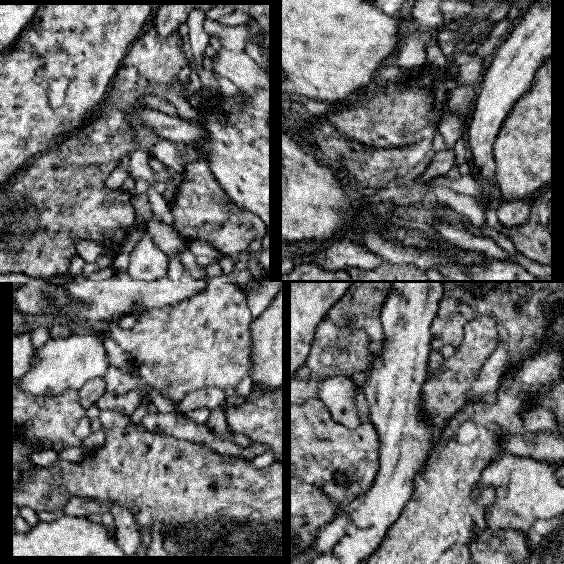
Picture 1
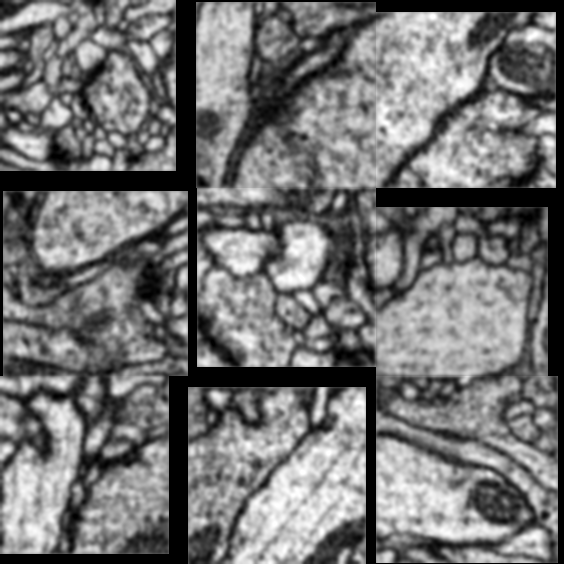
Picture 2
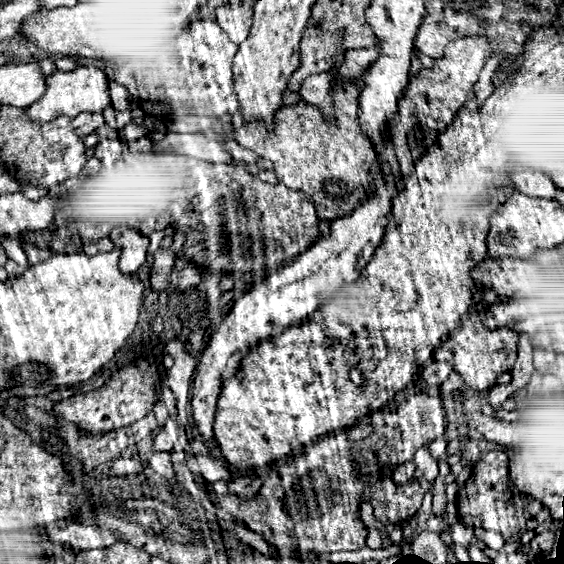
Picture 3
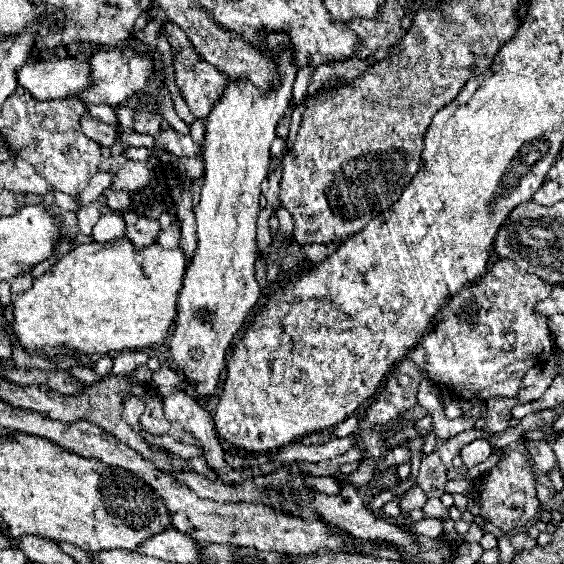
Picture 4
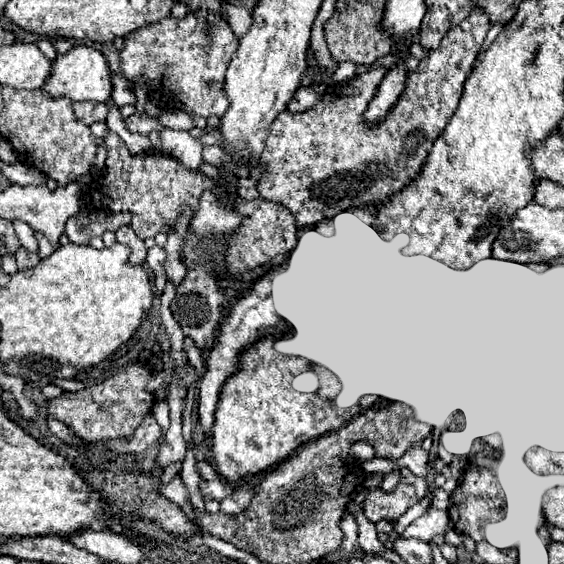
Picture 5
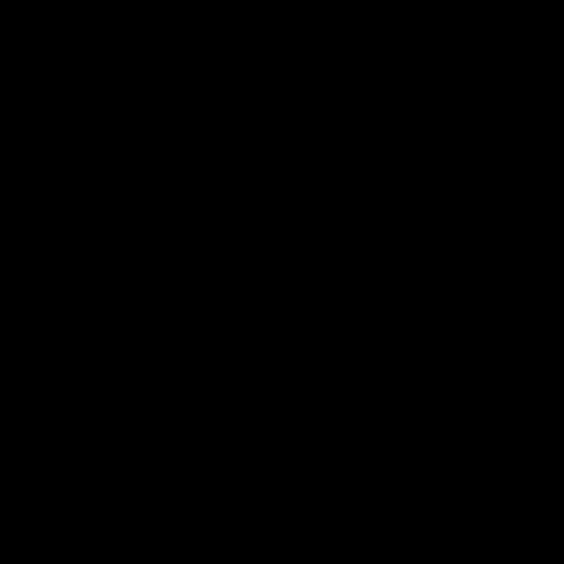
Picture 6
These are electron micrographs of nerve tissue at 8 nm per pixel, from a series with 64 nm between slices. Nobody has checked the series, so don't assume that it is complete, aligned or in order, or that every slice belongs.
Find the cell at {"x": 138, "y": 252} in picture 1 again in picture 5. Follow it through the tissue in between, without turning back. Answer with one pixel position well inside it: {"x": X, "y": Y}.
{"x": 416, "y": 552}

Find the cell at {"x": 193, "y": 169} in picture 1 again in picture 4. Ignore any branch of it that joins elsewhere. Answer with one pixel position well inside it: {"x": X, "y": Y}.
{"x": 508, "y": 494}

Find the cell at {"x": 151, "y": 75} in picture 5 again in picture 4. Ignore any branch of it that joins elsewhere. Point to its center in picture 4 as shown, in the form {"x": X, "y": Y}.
{"x": 200, "y": 84}

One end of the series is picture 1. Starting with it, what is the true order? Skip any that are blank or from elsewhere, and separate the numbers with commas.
1, 3, 5, 2, 4

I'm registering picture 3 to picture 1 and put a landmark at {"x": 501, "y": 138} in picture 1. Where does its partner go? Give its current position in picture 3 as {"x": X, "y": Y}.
{"x": 221, "y": 417}

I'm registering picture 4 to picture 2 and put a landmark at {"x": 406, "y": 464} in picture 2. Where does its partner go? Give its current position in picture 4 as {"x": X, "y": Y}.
{"x": 35, "y": 461}

